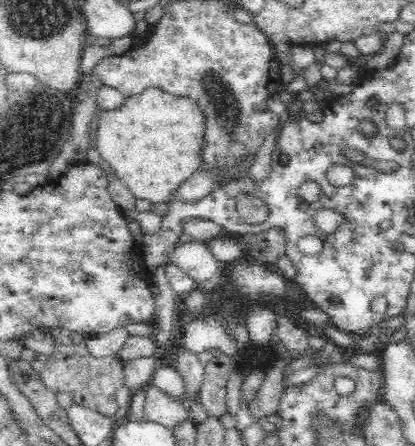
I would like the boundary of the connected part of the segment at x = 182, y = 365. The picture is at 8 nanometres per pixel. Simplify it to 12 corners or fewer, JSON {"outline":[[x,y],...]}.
{"outline":[[186,347],[170,360],[184,380],[186,402],[204,380],[204,365]]}

